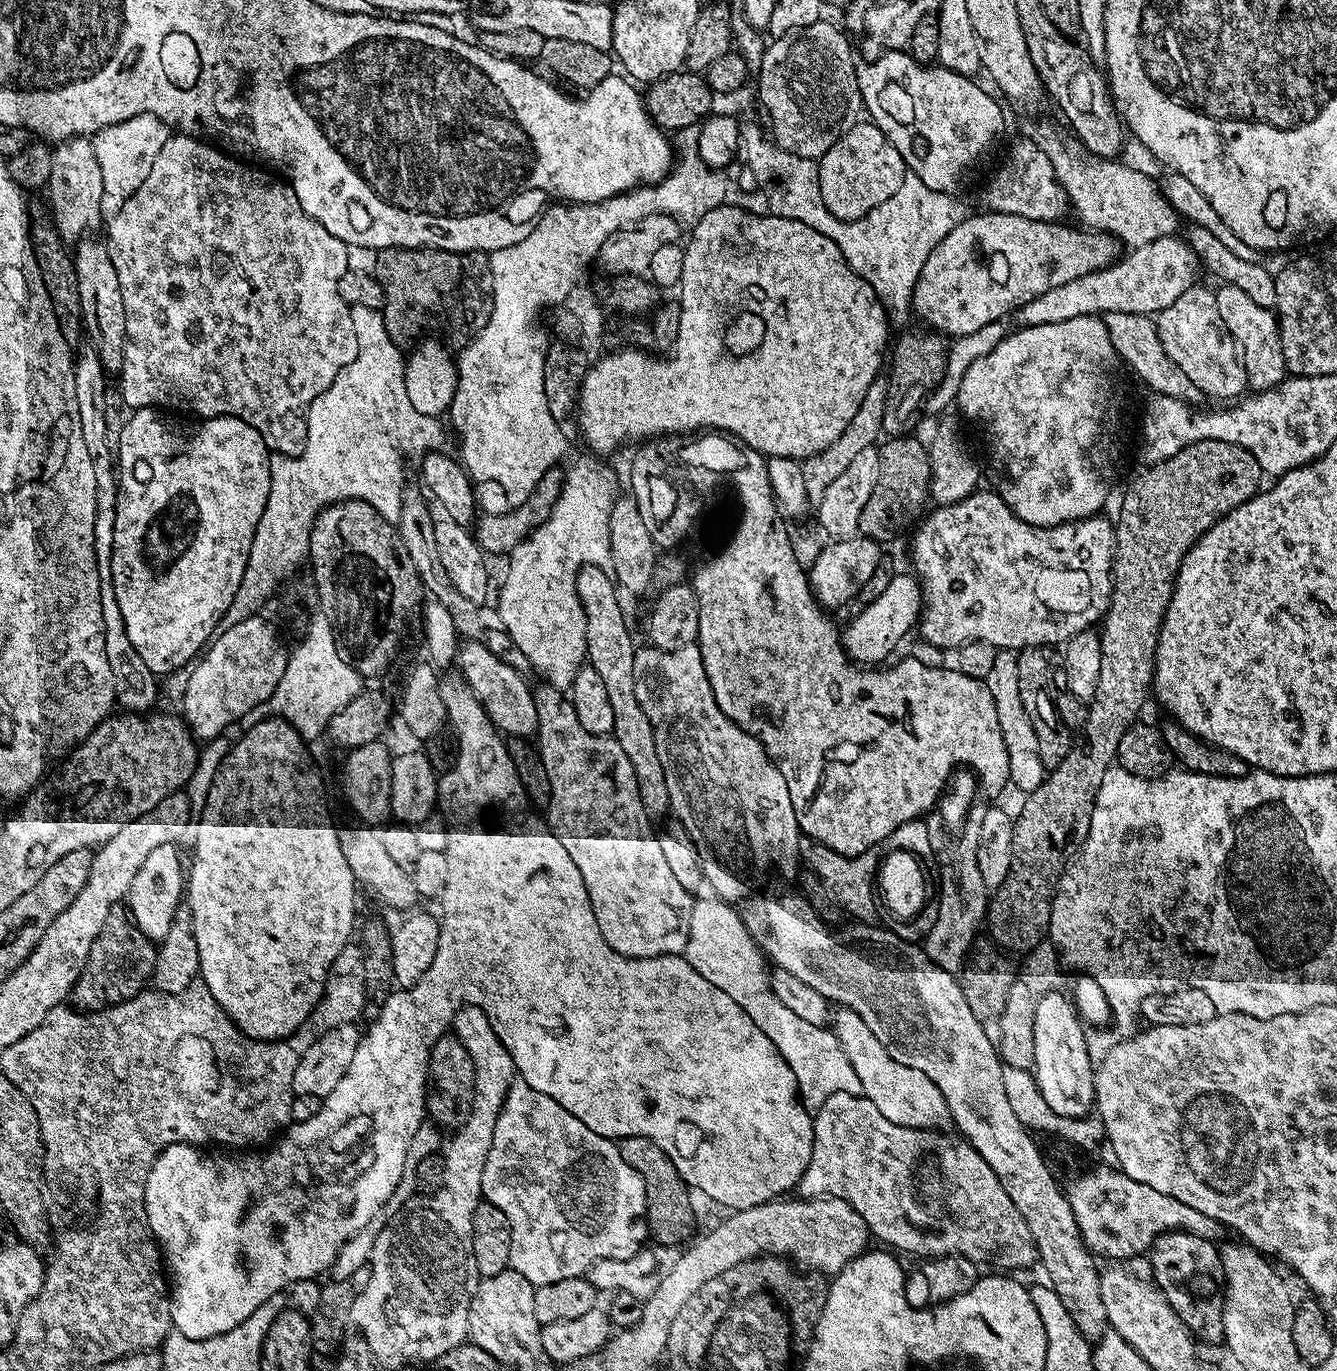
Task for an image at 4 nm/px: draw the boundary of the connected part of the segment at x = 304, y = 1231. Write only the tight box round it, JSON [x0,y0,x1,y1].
[144,678,814,1340]

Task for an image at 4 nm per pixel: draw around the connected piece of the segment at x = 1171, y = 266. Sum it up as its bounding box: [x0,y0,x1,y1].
[1014,236,1200,328]

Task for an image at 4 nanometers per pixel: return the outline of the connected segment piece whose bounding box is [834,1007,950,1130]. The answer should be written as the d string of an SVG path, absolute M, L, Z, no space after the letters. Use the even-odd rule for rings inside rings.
M841 1007L839 1011L834 1016L834 1031L842 1050L854 1066L854 1072L858 1074L858 1082L862 1082L863 1095L867 1100L874 1102L874 1106L878 1106L878 1110L886 1119L898 1126L943 1129L944 1123L947 1125L950 1117L946 1098L942 1098L938 1086L934 1086L934 1082L930 1082L930 1078L926 1078L922 1070L902 1066L902 1062L890 1058L886 1046L878 1042L874 1030L866 1026L866 1022L857 1012L846 1007Z

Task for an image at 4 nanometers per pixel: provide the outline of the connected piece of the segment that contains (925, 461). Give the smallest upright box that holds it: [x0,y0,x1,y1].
[858,434,932,542]

